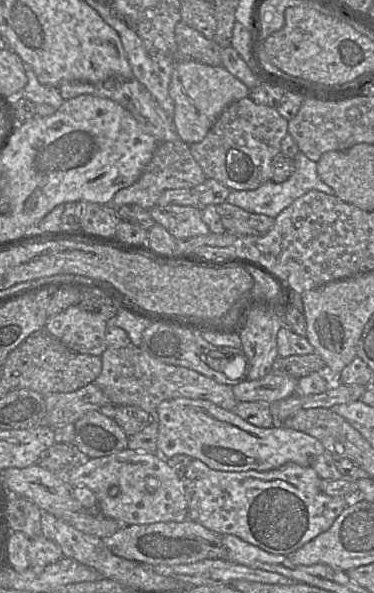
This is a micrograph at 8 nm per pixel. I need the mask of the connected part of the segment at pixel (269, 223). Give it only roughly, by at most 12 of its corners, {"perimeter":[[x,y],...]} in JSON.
{"perimeter":[[228,202],[216,210],[225,230],[262,236],[275,218],[250,213]]}

